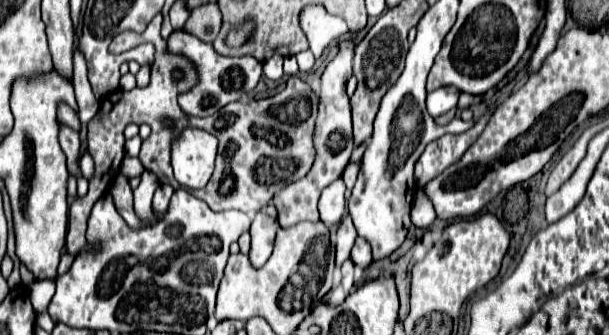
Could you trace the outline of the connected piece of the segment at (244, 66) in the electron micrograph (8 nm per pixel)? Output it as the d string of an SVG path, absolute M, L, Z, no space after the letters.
M173 31L167 39L167 51L173 55L185 55L189 61L193 61L193 65L197 69L197 85L191 91L181 93L177 97L179 107L187 115L193 115L193 117L209 117L209 115L217 113L221 107L225 107L227 103L239 101L243 95L253 91L261 79L261 63L255 57L217 55L213 51L211 43L205 43L187 31Z

